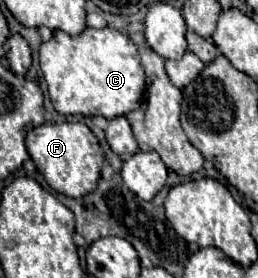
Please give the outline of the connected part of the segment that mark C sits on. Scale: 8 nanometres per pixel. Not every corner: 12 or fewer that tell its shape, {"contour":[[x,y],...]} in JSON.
{"contour":[[55,30],[39,48],[59,114],[107,120],[141,106],[129,36]]}

